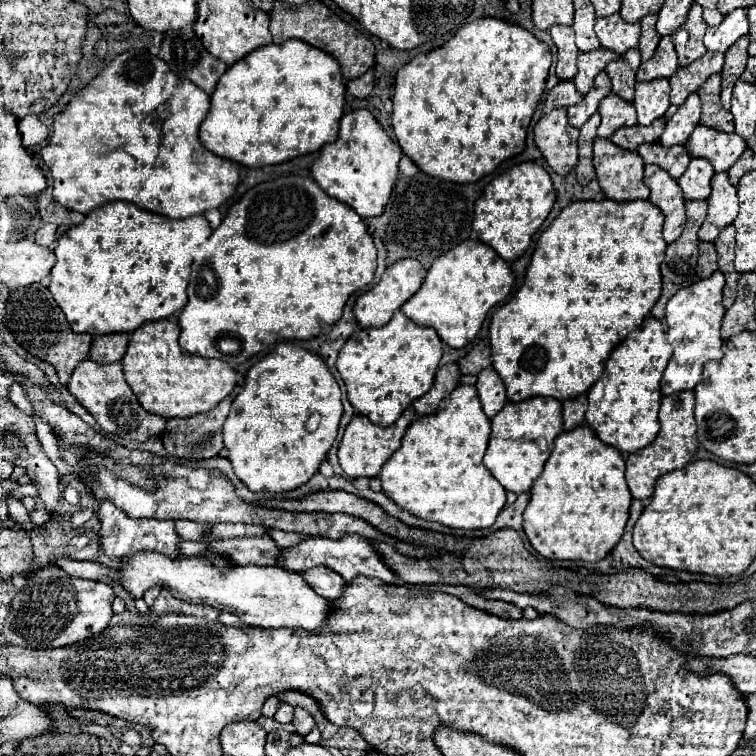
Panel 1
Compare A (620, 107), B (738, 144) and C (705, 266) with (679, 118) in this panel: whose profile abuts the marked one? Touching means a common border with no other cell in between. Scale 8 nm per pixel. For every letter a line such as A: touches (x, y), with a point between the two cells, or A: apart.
A: apart
B: touches (690, 135)
C: apart

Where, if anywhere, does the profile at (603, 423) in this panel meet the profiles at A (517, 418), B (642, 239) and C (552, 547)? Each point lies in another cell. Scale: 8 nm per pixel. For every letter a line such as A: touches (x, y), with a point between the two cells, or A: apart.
A: apart
B: touches (611, 352)
C: touches (603, 441)

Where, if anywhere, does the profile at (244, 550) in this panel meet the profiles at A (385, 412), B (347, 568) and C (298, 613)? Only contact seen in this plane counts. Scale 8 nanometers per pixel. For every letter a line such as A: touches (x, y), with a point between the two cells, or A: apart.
A: apart
B: touches (281, 556)
C: touches (257, 566)

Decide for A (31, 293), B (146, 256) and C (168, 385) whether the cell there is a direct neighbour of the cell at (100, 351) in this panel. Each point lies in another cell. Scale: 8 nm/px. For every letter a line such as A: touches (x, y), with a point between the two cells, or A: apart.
A: touches (90, 347)
B: touches (111, 333)
C: touches (126, 347)

